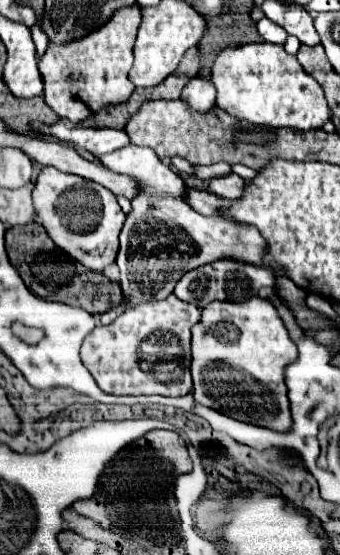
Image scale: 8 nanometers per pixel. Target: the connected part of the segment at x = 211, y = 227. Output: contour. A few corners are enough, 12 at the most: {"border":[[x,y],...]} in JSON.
{"border":[[146,146],[98,160],[142,186],[120,234],[128,308],[190,270],[264,264],[254,226],[202,216]]}

